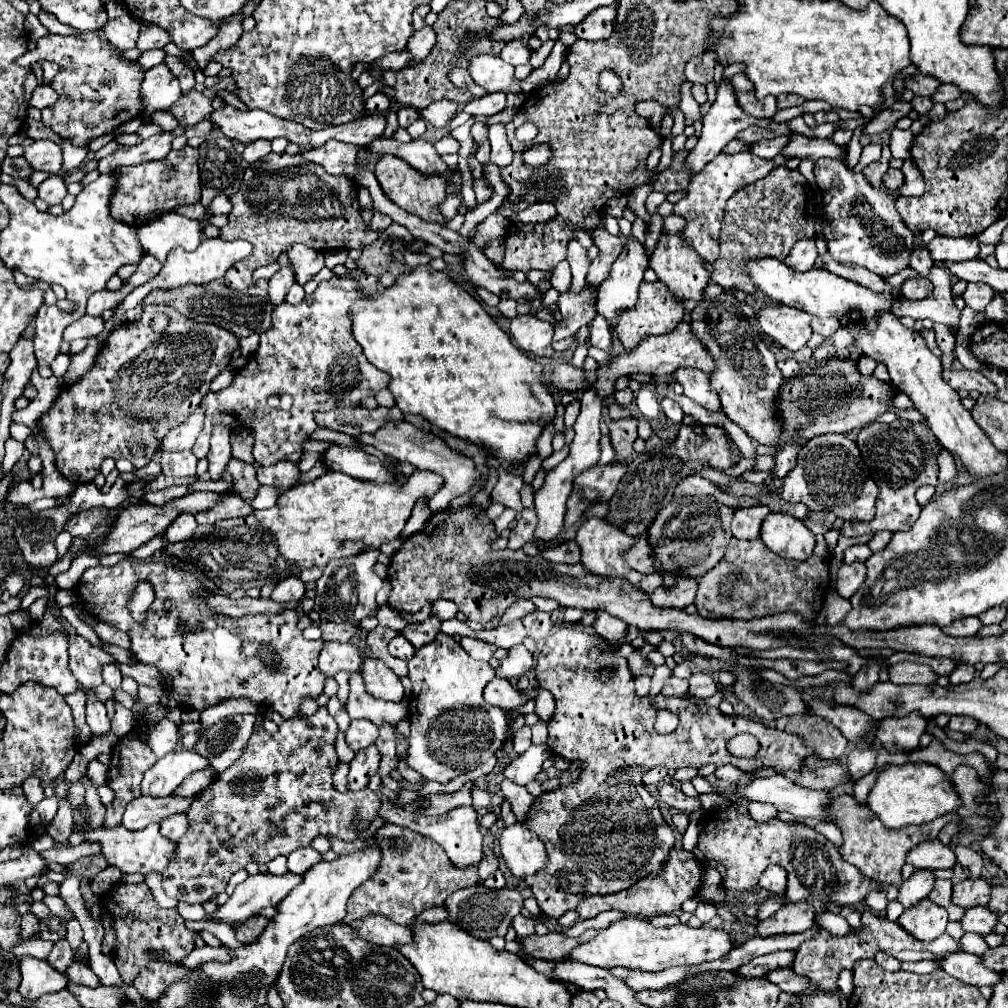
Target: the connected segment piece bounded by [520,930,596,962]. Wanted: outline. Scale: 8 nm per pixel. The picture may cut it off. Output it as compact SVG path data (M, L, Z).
M586 930L578 938L568 938L560 932L550 932L546 936L534 934L534 936L528 936L528 938L520 938L520 944L534 958L560 962L560 956L564 956L564 952L570 952L576 944L582 944L584 940L590 940L592 936L596 936L596 930Z

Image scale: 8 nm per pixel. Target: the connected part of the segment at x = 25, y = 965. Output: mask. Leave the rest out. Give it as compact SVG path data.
M32 956L20 958L20 994L28 1000L38 1000L44 994L60 992L68 978L62 972L56 972L46 960L38 960Z

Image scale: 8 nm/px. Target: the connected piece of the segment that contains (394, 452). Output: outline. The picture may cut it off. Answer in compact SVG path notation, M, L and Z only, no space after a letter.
M386 420L386 424L378 432L368 434L368 436L360 436L360 440L362 440L362 444L370 444L400 462L410 462L418 470L428 470L428 472L440 474L444 478L444 484L428 502L432 512L442 512L444 508L450 506L450 500L462 496L464 492L468 492L472 488L472 484L478 482L478 472L476 472L474 462L470 458L460 456L458 452L450 450L444 440L440 440L438 436L434 436L428 430L420 430L420 428L412 426L406 420Z

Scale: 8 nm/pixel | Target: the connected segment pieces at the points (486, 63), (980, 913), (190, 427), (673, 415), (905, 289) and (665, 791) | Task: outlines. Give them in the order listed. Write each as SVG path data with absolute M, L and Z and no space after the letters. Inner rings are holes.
M478 54L470 60L468 66L470 78L486 88L488 92L500 92L512 86L514 78L514 68L510 64L504 64L498 56L488 56L488 54Z
M988 906L970 908L970 910L966 910L966 914L960 920L964 932L976 932L976 934L982 934L982 936L992 932L996 922L998 922L998 916L992 916L992 912L988 912Z
M198 406L188 418L186 422L182 422L180 426L176 426L174 430L168 432L168 436L162 440L162 448L160 452L182 452L182 450L190 450L204 426L204 418L206 418L206 408Z
M664 398L664 400L662 400L662 410L664 410L664 414L666 414L672 422L682 422L682 418L684 418L682 408L680 408L674 400L670 400L670 398Z
M908 278L900 286L900 294L908 300L922 300L922 288L924 288L924 296L928 296L932 292L932 282L926 278Z
M664 784L660 788L660 804L666 806L666 808L674 808L674 810L680 810L680 812L686 812L690 814L692 810L702 810L700 806L700 800L698 798L688 798L682 794L682 790L674 788L672 784Z

